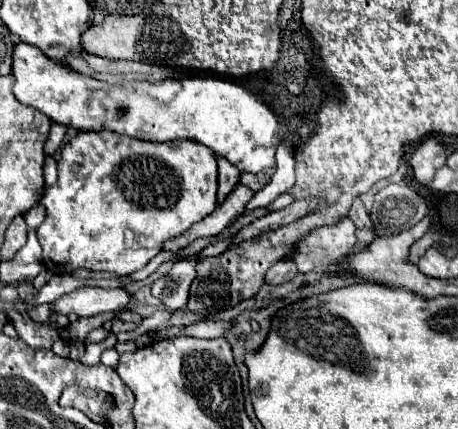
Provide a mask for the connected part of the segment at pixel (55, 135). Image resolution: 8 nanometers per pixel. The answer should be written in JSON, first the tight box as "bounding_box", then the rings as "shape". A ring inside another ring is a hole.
{"bounding_box":[44,122,68,156],"shape":[[[52,122],[50,133],[44,146],[44,152],[47,156],[53,156],[53,154],[60,147],[64,140],[67,129],[68,128],[62,124]]]}

